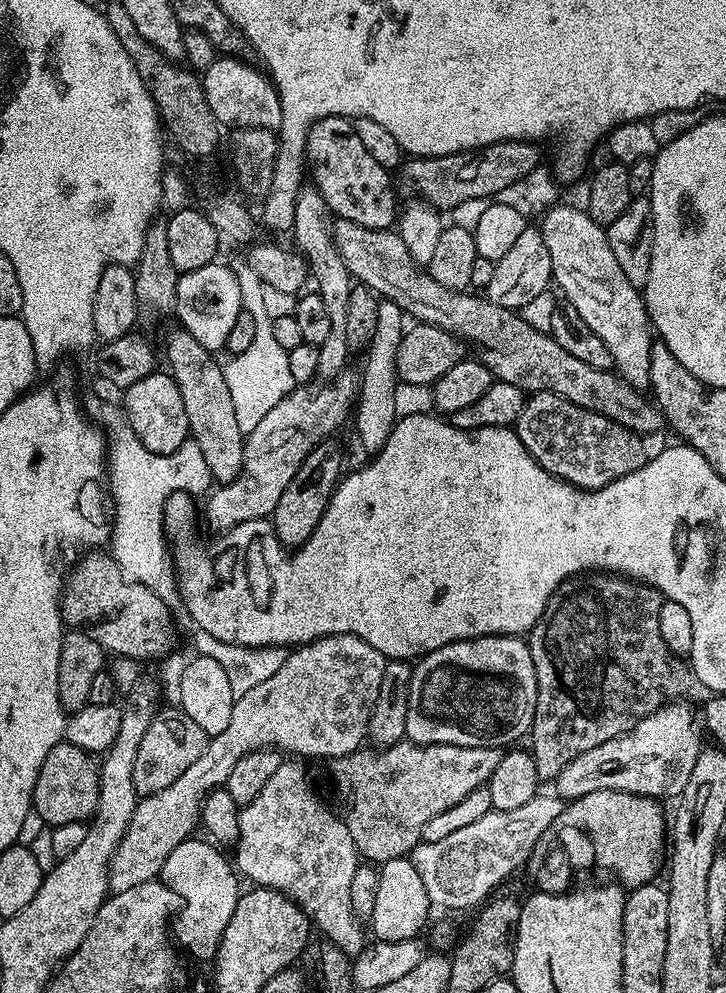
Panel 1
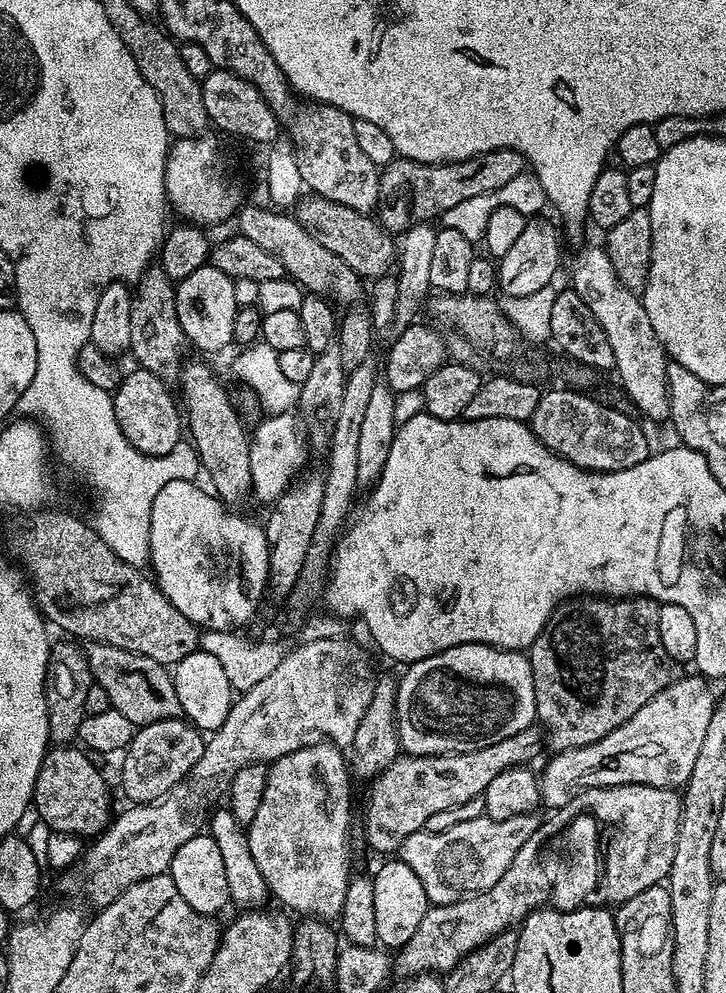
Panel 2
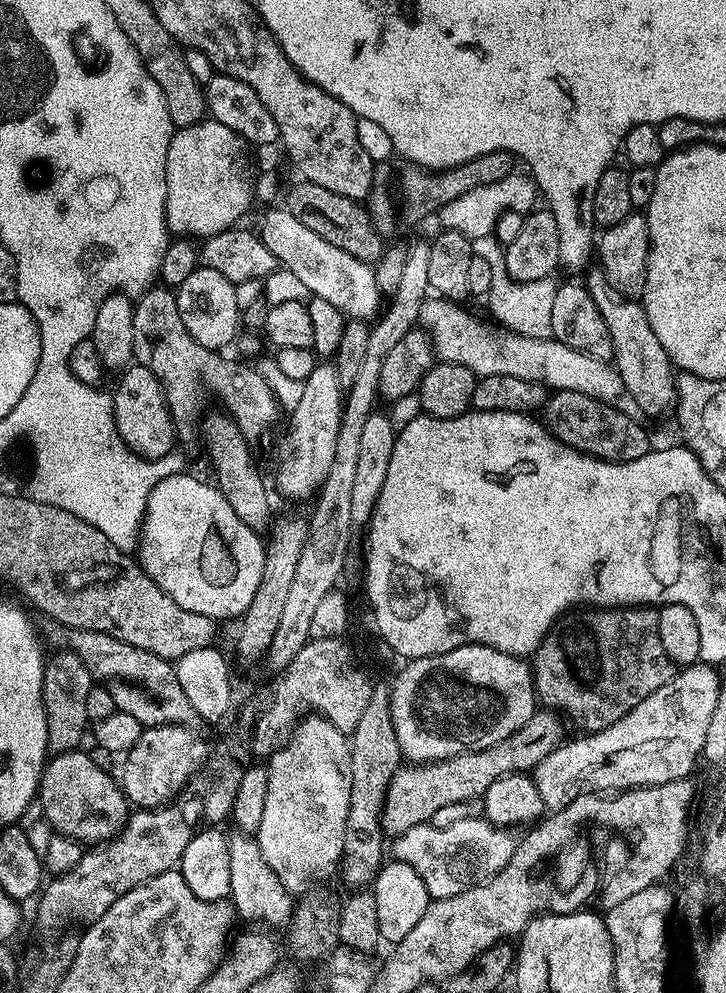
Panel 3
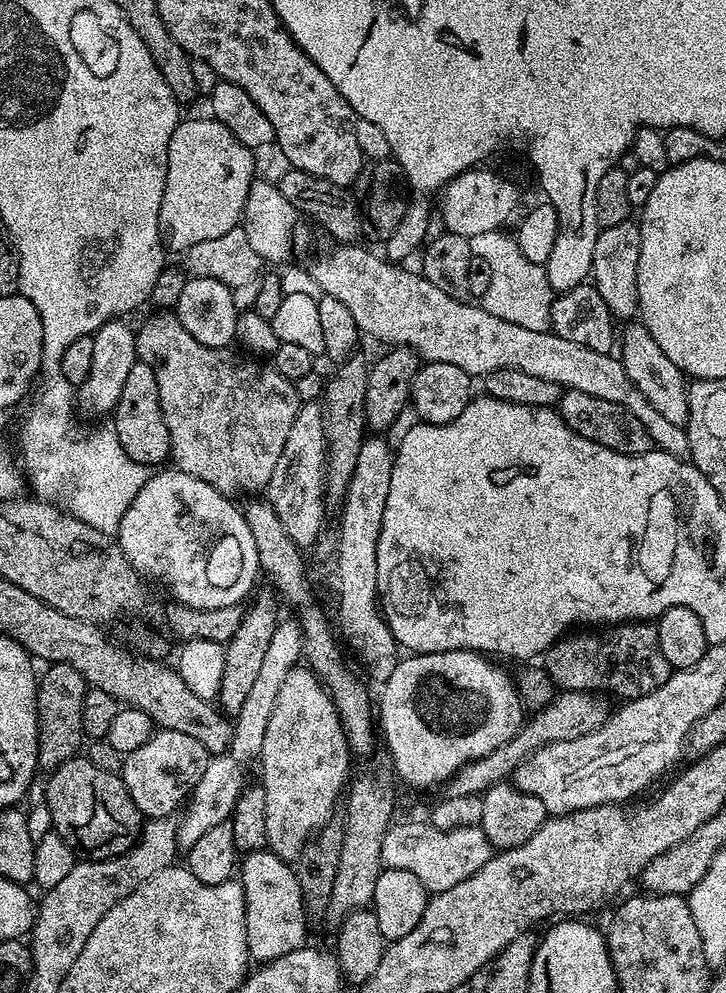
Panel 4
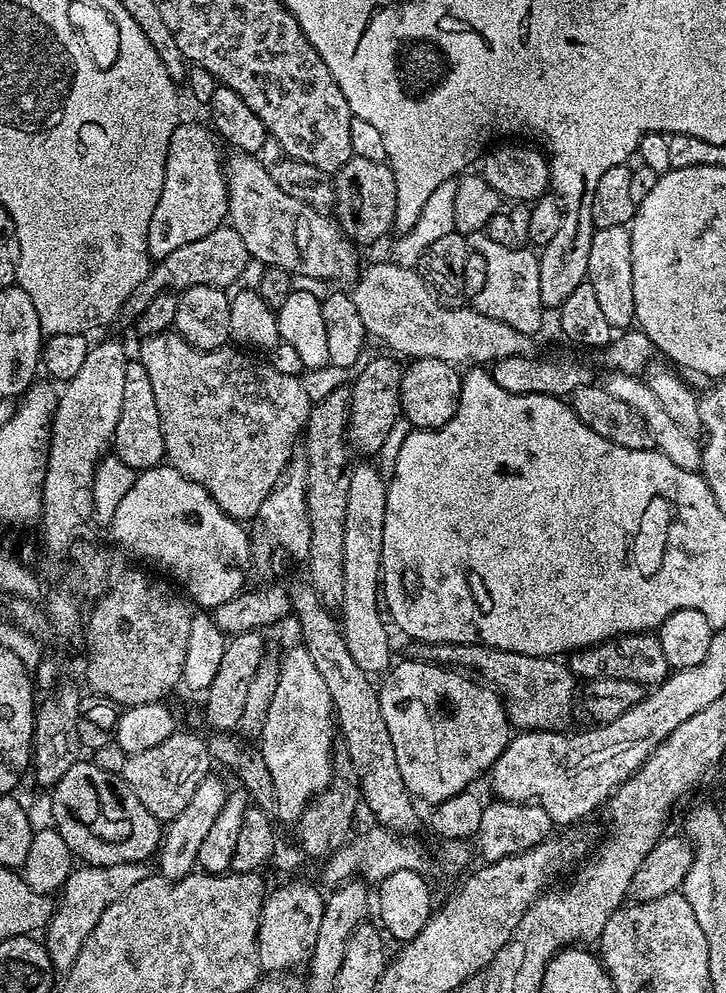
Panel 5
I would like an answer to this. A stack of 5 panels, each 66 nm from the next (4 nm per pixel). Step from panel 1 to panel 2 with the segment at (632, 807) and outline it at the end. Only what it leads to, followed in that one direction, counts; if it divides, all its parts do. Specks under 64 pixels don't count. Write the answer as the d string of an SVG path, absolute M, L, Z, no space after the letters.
M620 784L618 787L588 788L575 797L577 800L586 800L586 812L592 824L599 826L602 859L600 892L604 894L605 903L622 905L643 890L667 881L668 871L674 862L674 846L678 842L680 825L682 796L677 789L652 787L649 784Z

